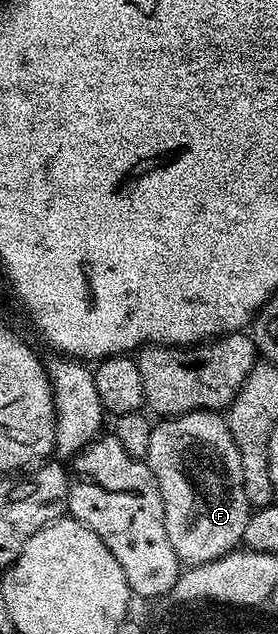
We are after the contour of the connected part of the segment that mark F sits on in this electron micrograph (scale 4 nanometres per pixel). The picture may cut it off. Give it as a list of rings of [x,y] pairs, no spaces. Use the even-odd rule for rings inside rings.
[[[188,412],[154,423],[147,463],[163,498],[167,538],[171,538],[171,546],[175,546],[175,554],[181,561],[189,566],[211,562],[226,556],[242,543],[251,505],[243,490],[243,462],[239,462],[239,446],[235,446],[228,419],[221,412]]]

